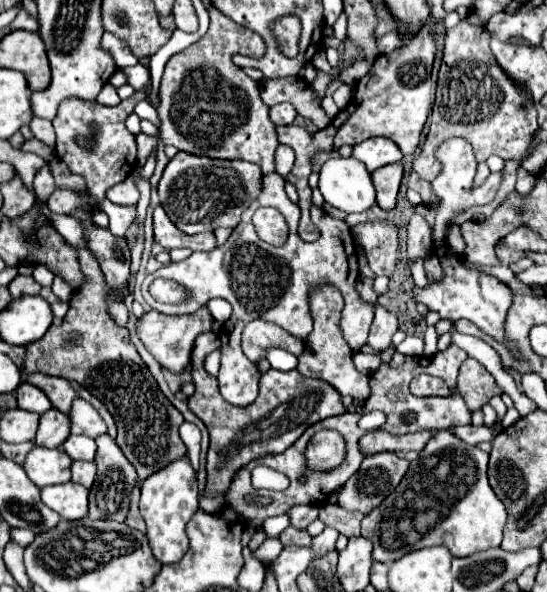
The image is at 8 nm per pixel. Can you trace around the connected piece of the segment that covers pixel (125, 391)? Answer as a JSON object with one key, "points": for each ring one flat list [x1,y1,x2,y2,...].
{"points":[[75,248,75,252,79,256,79,266,85,280,73,292,63,324,51,326,41,340,31,342,25,348,21,372,41,372,47,376,75,380,95,398,99,398,115,418,119,430,115,438,117,446,137,470,139,480,145,480,147,476,165,468,169,462,187,454,187,448,179,438,183,416,161,392,159,384,137,354,135,346,129,342,129,330,117,326,113,318,109,318,107,300,113,298,123,302,125,296,131,292,131,282,127,282,127,286,123,286,121,290,113,290,105,282,95,256,87,248]]}

